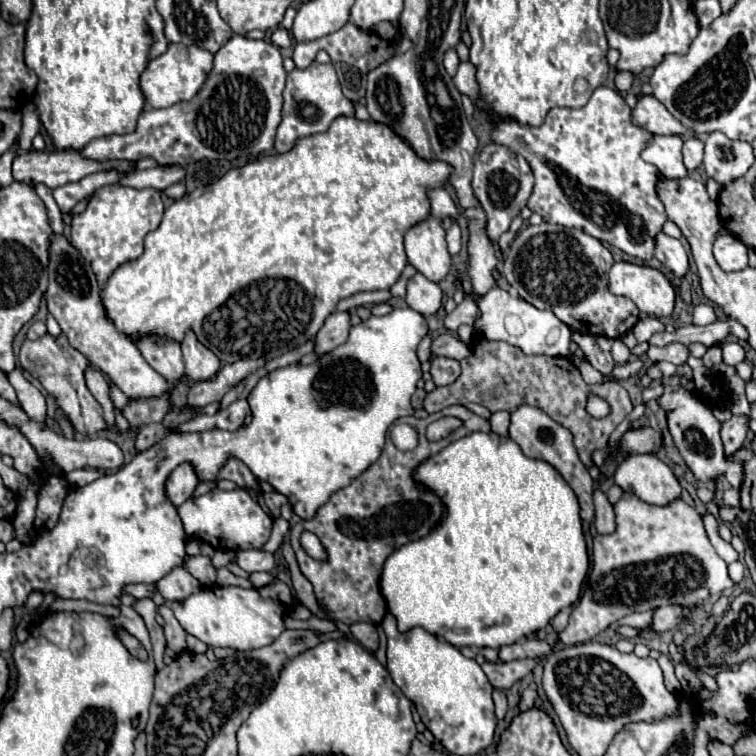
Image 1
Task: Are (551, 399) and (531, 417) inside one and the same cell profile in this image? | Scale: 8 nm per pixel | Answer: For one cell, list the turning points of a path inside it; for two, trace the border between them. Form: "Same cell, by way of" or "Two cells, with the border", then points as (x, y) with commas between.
Two cells, with the border (510, 413), (523, 404), (541, 408), (556, 423), (571, 431), (579, 458), (588, 469)

